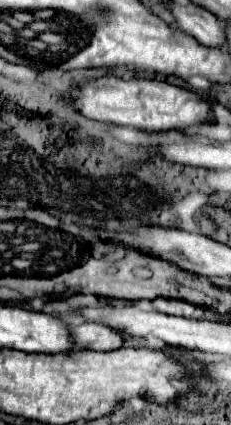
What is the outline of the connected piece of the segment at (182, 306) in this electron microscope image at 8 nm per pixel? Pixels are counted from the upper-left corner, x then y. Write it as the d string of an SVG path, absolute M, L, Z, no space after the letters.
M157 297L151 301L155 311L167 313L167 315L181 315L181 317L193 317L195 307L183 299L165 299L165 297Z

